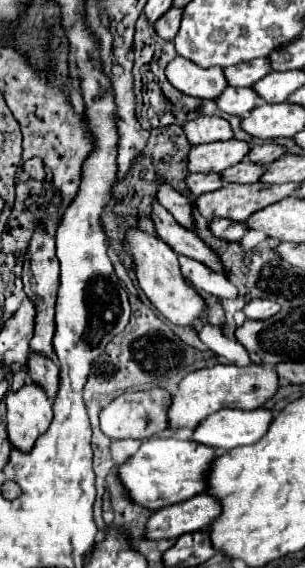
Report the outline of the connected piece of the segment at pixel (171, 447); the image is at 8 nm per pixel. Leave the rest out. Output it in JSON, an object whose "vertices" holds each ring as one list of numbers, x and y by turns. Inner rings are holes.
{"vertices":[[154,436,142,440,140,450,120,466,120,480,126,486,128,496,136,504,158,510,202,494,208,488,208,470,214,458,216,450,212,450,210,446,192,440]]}

